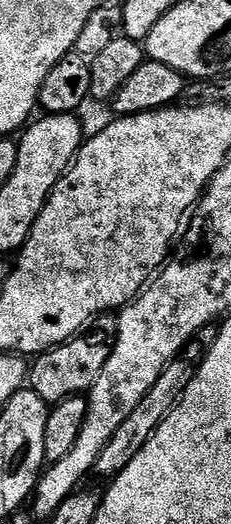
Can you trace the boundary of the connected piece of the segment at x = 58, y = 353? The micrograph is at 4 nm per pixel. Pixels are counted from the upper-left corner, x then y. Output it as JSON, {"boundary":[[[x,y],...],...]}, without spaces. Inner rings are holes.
{"boundary":[[[112,327],[92,328],[71,337],[66,344],[48,348],[32,361],[27,372],[27,384],[46,404],[52,406],[72,396],[88,393],[99,374],[103,374],[103,366],[107,366],[107,358],[111,358],[115,332]]]}

